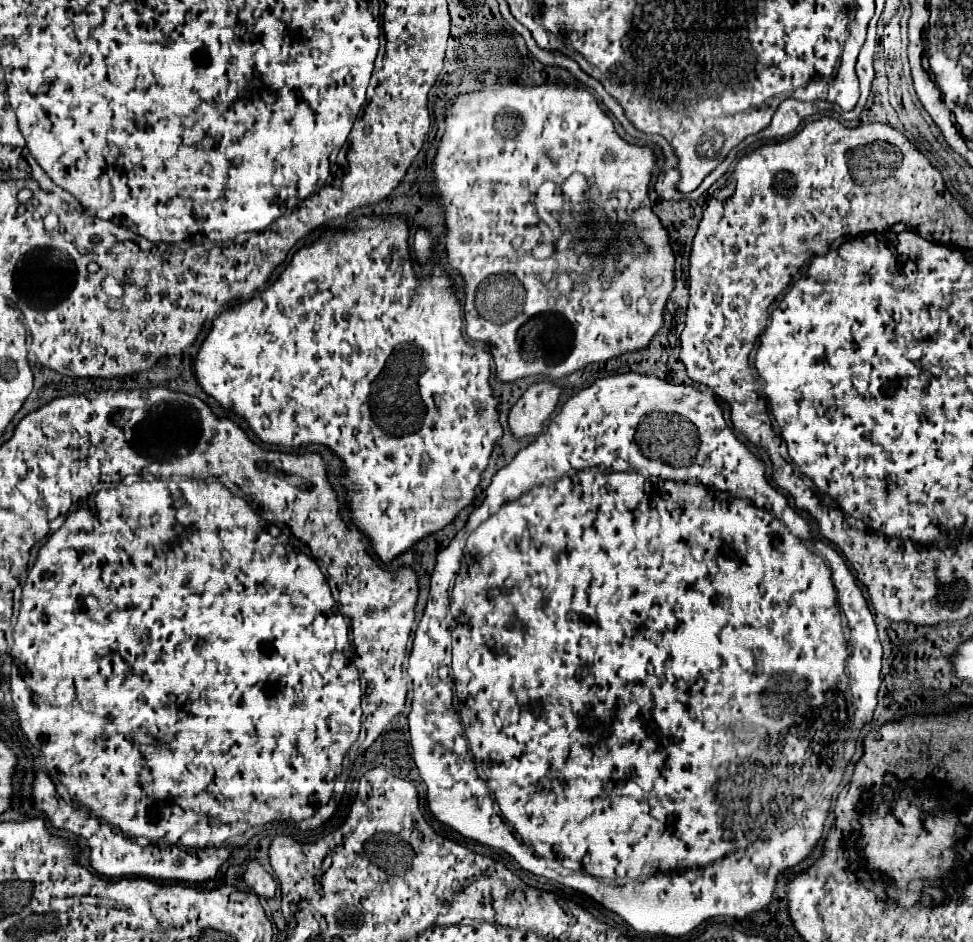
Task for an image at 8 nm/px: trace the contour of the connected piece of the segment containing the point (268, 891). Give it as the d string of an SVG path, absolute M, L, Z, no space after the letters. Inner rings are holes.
M252 860L246 868L246 874L244 874L244 880L246 884L258 894L258 896L264 896L264 898L272 898L274 892L276 892L276 882L274 878L256 862Z

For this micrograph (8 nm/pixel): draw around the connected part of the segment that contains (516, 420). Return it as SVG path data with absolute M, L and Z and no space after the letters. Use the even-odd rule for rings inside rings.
M552 382L532 384L510 410L508 424L514 436L520 438L520 436L538 434L542 430L544 420L554 412L560 394L562 388L558 388Z

